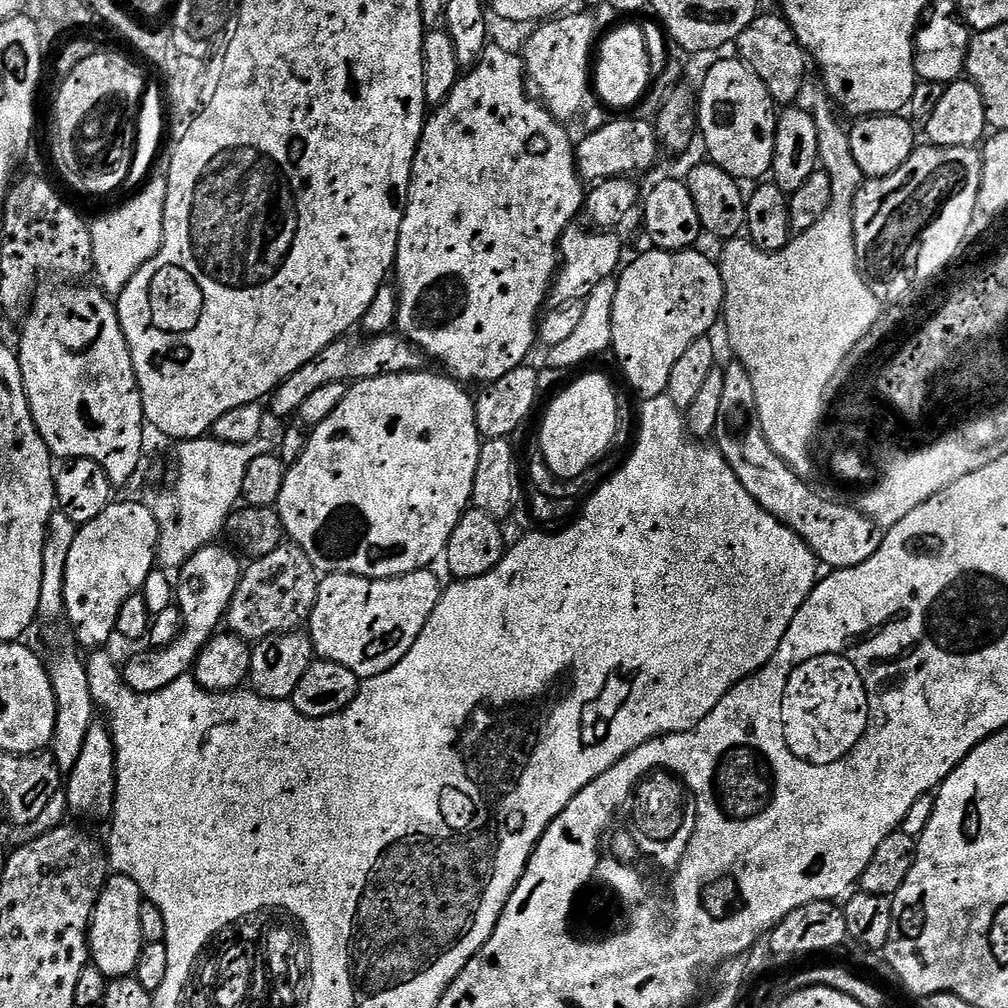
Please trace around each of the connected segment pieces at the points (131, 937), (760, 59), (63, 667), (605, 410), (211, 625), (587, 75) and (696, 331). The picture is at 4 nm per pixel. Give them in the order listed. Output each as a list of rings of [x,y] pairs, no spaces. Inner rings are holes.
[[[119,874],[109,875],[104,883],[102,894],[96,903],[96,909],[92,915],[92,927],[88,929],[88,950],[90,960],[96,965],[101,974],[107,978],[119,978],[132,976],[138,966],[138,958],[142,954],[145,941],[142,932],[142,906],[145,902],[144,893],[134,881]]]
[[[757,15],[756,20],[750,22],[746,30],[742,30],[742,34],[734,42],[734,48],[740,51],[737,52],[739,59],[752,68],[758,78],[762,78],[773,101],[780,106],[792,106],[799,101],[796,99],[804,88],[804,75],[808,72],[808,64],[810,68],[810,60],[783,15],[764,15]]]
[[[61,512],[53,513],[48,524],[47,540],[43,546],[42,591],[37,610],[37,621],[42,626],[46,640],[50,643],[52,654],[48,657],[47,670],[51,684],[55,688],[56,720],[55,734],[52,736],[51,749],[63,769],[70,770],[76,764],[85,745],[86,736],[95,721],[96,705],[90,694],[88,667],[79,656],[80,646],[72,625],[68,623],[65,608],[65,572],[67,555],[77,537],[77,525]]]
[[[588,372],[585,376],[580,376],[572,385],[569,386],[565,392],[560,392],[552,400],[552,405],[544,412],[544,421],[540,424],[540,444],[538,444],[538,451],[546,458],[546,466],[552,471],[552,475],[561,480],[575,480],[583,477],[584,471],[607,450],[612,444],[612,439],[616,436],[616,431],[620,428],[620,404],[616,401],[616,388],[603,376],[600,372]]]
[[[216,542],[206,545],[178,569],[180,581],[177,579],[174,584],[175,603],[178,608],[180,604],[180,616],[184,619],[182,634],[165,648],[148,650],[145,656],[136,656],[128,665],[123,665],[124,683],[129,684],[137,696],[163,693],[166,686],[189,675],[198,654],[217,635],[222,621],[227,617],[228,607],[242,579],[241,557],[231,547],[219,548],[218,545]]]
[[[567,13],[539,25],[528,40],[522,59],[529,83],[537,88],[541,103],[559,123],[569,123],[590,96],[592,55],[598,40],[598,26],[588,14]]]
[[[694,250],[647,251],[642,253],[629,268],[627,265],[616,280],[618,294],[614,294],[611,346],[611,351],[616,352],[616,360],[620,363],[629,386],[644,400],[667,393],[670,370],[674,370],[674,362],[682,358],[684,351],[695,340],[707,337],[711,327],[721,319],[724,307],[724,283],[720,277],[717,261],[702,258],[702,254]]]

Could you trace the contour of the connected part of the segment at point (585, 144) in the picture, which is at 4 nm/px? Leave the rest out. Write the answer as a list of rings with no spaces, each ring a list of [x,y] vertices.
[[[612,120],[590,133],[581,144],[579,141],[575,149],[581,177],[588,182],[599,182],[650,171],[656,164],[656,155],[662,152],[662,145],[649,121],[647,124],[644,120]]]

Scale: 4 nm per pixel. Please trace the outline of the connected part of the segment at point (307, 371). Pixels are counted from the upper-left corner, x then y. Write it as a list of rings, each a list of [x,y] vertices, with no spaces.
[[[385,334],[375,336],[369,339],[369,344],[351,344],[351,339],[341,338],[335,344],[320,353],[316,359],[311,360],[306,366],[302,366],[294,374],[287,376],[280,384],[275,392],[271,393],[272,408],[270,404],[270,412],[276,416],[293,416],[299,413],[302,402],[306,402],[306,398],[310,398],[310,394],[314,394],[314,390],[318,390],[318,386],[326,386],[327,384],[342,384],[345,382],[355,382],[358,380],[369,380],[370,378],[378,378],[379,376],[389,376],[390,374],[402,374],[403,372],[418,372],[425,367],[426,357],[420,349],[415,348],[410,341],[404,339],[399,334]]]

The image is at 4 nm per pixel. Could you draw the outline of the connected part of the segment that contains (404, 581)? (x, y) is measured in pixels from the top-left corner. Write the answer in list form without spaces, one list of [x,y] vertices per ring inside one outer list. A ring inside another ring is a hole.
[[[432,570],[391,576],[389,580],[371,580],[365,576],[351,576],[341,572],[325,575],[320,580],[314,610],[306,625],[315,655],[321,660],[338,662],[338,666],[346,666],[346,670],[361,678],[377,676],[390,670],[402,662],[402,658],[406,658],[418,634],[422,634],[430,614],[434,614],[434,606],[438,606],[441,591],[442,583]]]

